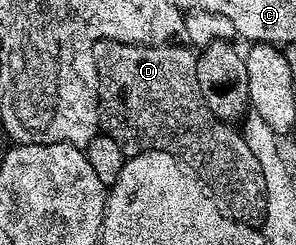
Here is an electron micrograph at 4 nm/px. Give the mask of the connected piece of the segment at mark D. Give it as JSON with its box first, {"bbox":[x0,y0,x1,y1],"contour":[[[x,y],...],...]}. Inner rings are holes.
{"bbox":[92,39,268,225],"contour":[[[100,39],[92,46],[92,62],[97,98],[100,100],[100,122],[103,134],[114,137],[125,156],[159,153],[178,157],[199,177],[201,183],[215,195],[220,206],[232,218],[249,225],[263,224],[268,214],[266,177],[262,177],[262,165],[244,140],[243,134],[233,124],[224,120],[206,105],[202,89],[198,85],[196,55],[188,45],[175,47],[175,42],[147,45],[122,43],[113,39]]]}

